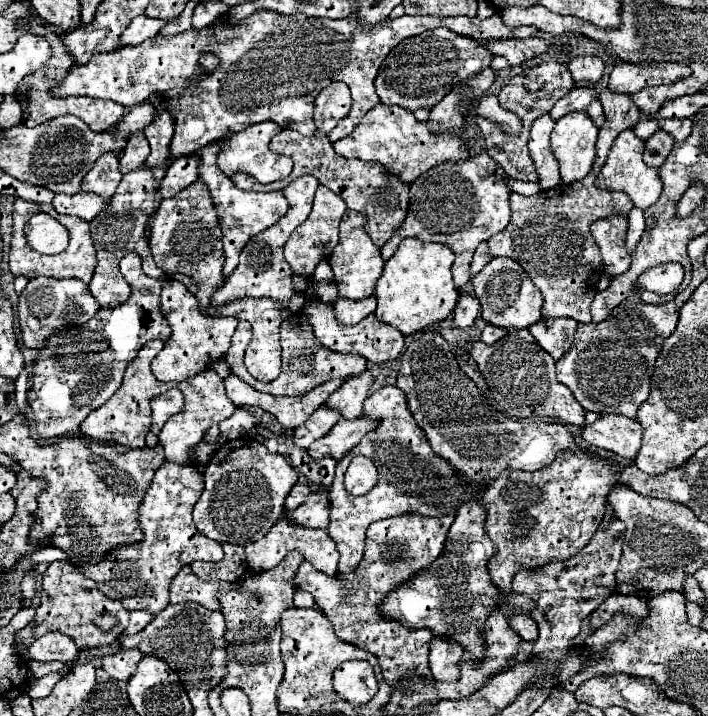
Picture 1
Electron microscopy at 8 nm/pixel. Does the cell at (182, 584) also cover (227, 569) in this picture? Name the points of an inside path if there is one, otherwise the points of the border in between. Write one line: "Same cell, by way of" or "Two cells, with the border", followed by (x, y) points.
Two cells, with the border (189, 565), (192, 572), (198, 578), (205, 581), (234, 583), (242, 579)

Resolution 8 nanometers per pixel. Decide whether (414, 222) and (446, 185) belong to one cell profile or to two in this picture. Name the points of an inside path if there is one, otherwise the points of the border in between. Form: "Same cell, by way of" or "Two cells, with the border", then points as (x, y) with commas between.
Same cell, by way of (428, 203)

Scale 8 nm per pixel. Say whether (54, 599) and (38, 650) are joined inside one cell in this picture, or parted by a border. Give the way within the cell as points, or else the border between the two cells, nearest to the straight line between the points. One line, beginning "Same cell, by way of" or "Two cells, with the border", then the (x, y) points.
Two cells, with the border (30, 644), (46, 634), (47, 631), (57, 630), (66, 634), (66, 636), (71, 636), (81, 651)

